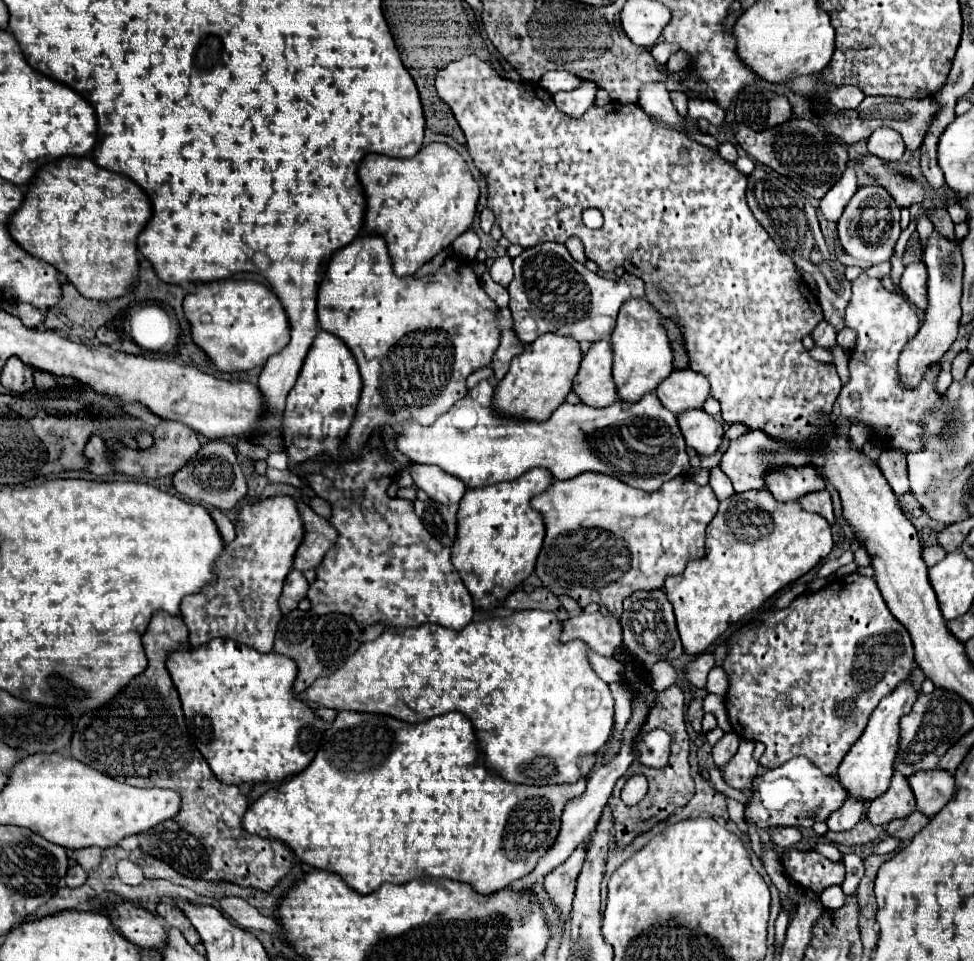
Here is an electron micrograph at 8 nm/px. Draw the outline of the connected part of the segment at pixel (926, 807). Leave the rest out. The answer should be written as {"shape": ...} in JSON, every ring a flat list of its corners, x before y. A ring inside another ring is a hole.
{"shape":[[943,769,919,771,909,777,909,785,917,799,917,811,925,817,939,813,955,793,955,779]]}

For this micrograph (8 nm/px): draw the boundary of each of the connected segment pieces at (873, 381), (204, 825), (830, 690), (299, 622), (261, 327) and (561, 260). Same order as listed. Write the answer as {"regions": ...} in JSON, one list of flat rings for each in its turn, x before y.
{"regions":[[[861,273,861,277,853,281,853,297,845,309,845,326,857,332,857,345,853,347,849,359,851,379,847,385,843,385,831,413,831,421,837,427,843,427,845,423,851,425,851,421,857,419,873,429,889,445,901,449,905,455,921,449,923,441,919,439,919,419,927,409,939,407,943,399,933,389,935,377,939,373,937,365,925,373,923,383,917,389,903,389,899,383,899,353,905,343,917,335,919,325,921,323,915,307,907,303,903,295,887,291,879,279,871,279,867,273]],[[157,611,157,615,151,617,151,623,149,623,147,631,143,633,143,647,145,647,147,661,149,661,147,669,145,669,139,677,133,677,133,679,127,683,127,687,123,687,123,691,119,691,119,693,111,699,111,703,107,703,105,707,95,709,95,711,89,711,89,713,81,715,81,719,79,719,79,723,77,723,77,729,75,729,75,735,73,735,73,739,71,739,71,755,73,755,77,761,81,761,81,763,85,763,85,765,89,765,89,767,93,767,93,769,97,769,97,771,113,777,115,781,121,781,121,783,127,783,127,785,133,785,133,787,163,787,163,789,173,789,173,791,179,793,179,797,181,797,181,811,179,811,179,813,175,815,175,819,173,819,173,821,177,823,177,827,153,827,153,829,147,829,147,831,139,833,137,837,139,837,139,847,141,847,143,853,147,853,147,855,151,855,151,857,155,857,155,859,159,859,159,861,165,861,165,863,171,865,177,873,181,873,181,875,185,875,185,877,191,877,191,879,229,881,229,883,235,883,235,885,241,885,241,887,255,887,255,889,261,889,261,891,273,889,273,887,281,881,281,877,283,877,285,873,289,873,289,869,291,869,291,849,287,849,287,845,285,845,283,841,279,841,279,839,263,839,263,837,257,837,257,835,247,833,247,831,241,827,241,817,243,817,243,813,245,813,247,807,249,807,249,805,247,805,247,799,241,795,239,787,235,787,235,785,223,785,223,783,213,775,211,767,207,765,207,761,203,759,203,755,197,751,197,747,189,741,187,727,185,727,185,719,183,719,183,711,181,711,181,701,179,701,177,689,175,689,175,685,173,685,173,681,171,681,171,677,169,677,169,673,167,673,167,667,165,667,165,659,167,659,169,653,173,653,175,649,189,649,189,647,191,647,191,645,189,645,189,631,187,631,187,625,183,623,181,615,169,615,169,613,165,613,165,611]],[[851,573,845,577,837,577,833,583,829,583,827,587,815,591,815,593,805,593,799,595,797,599,791,601,789,607,785,609,777,609,771,607,769,611,763,611,759,615,755,615,753,619,759,621,759,625,745,625,741,629,737,629,729,639,727,639,727,657,723,661,723,671,727,673,729,679,729,689,725,695,725,707,727,707,727,715,731,721,733,731,741,737,741,739,749,739,749,741,761,741,765,743,765,753,759,759,759,763,767,769,775,769,781,767,783,763,787,763,793,757,807,757,811,759,813,765,817,765,825,775,835,775,841,759,845,757,845,753,851,749,851,745,861,737,861,733,867,727,867,721,871,717,871,713,875,711,875,707,879,705,879,701,883,697,887,697,899,683,903,683,911,669,913,669,913,643,911,637,907,633,907,629,891,615,889,607,885,605,877,583,869,577,863,577,859,573]],[[295,609,281,617,281,621,277,625,273,651,287,655,289,659,293,659,297,663,297,679,295,679,293,691,301,693,315,679,331,675,337,667,341,667,345,663,345,659,351,657,359,649,359,645,361,645,359,637,361,637,361,629,347,615,331,613,331,615,319,617,319,615,313,615,311,611]],[[219,279,201,283,183,299,193,343,205,351,217,371,235,373,263,365,289,343,289,321,277,295,255,281]],[[541,243,525,249,513,259,515,277,509,289,509,309,513,315,513,331,523,345,533,343,543,333,557,333,575,341,603,341,615,329,619,307,627,299,643,299,645,283,633,275,621,279,605,279,591,273,585,265,577,263,565,245]]]}

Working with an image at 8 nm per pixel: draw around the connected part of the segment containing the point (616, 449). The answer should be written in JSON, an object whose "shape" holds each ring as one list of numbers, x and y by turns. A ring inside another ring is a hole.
{"shape":[[479,381,473,389,469,389,465,399,461,399,447,413,437,417,433,425,421,427,413,421,403,423,403,433,397,437,399,451,405,453,413,463,437,465,443,471,457,475,459,479,463,479,467,487,483,487,499,481,513,481,533,467,543,467,559,481,571,479,585,471,595,471,595,473,607,473,627,485,653,493,659,491,659,487,665,481,675,479,679,475,687,475,687,471,691,469,689,457,685,453,687,445,679,431,677,419,669,409,665,409,659,403,655,393,643,395,643,399,637,403,615,401,613,405,601,409,593,409,583,403,577,405,563,403,543,423,505,419,491,409,491,399,493,399,493,383]]}

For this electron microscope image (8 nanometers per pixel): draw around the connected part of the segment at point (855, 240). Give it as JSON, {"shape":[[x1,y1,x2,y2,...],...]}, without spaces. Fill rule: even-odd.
{"shape":[[863,185,857,189,857,193,851,197,849,205,845,207,845,213,841,215,837,223,837,233,839,241,845,253,857,259,871,261,873,265,881,261,889,261,893,247,899,239,899,209,895,207,895,201,891,195,879,187,879,185],[863,201,869,203,869,207,863,207]]}

